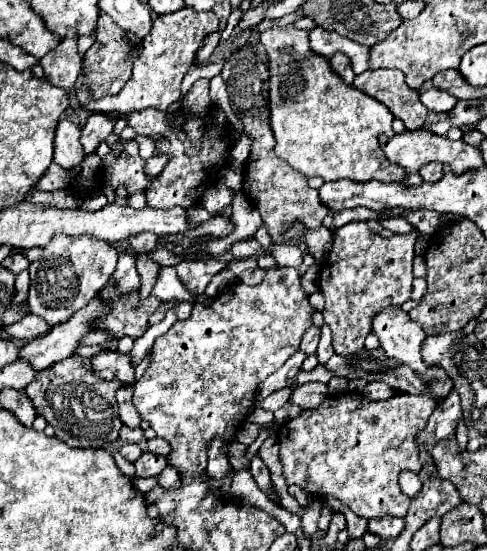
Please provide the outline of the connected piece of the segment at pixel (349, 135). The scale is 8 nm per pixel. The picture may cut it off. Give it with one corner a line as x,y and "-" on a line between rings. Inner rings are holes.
294,23
286,27
272,27
260,35
270,59
270,125
276,137
276,155
286,159
296,171
306,177
322,177
324,181
352,179
352,181
404,181
406,173
400,165
392,165
378,145
378,135
394,135
394,115
380,101
362,93
352,85
344,85
330,63
308,47
308,29
296,29

